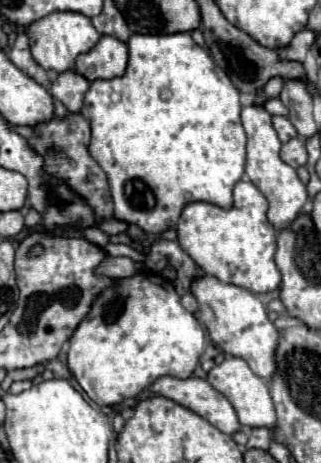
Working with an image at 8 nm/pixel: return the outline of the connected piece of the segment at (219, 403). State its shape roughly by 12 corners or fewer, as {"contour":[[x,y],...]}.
{"contour":[[161,376],[153,394],[189,408],[225,434],[241,430],[233,406],[207,380]]}

